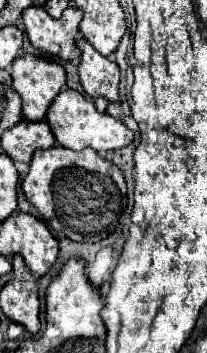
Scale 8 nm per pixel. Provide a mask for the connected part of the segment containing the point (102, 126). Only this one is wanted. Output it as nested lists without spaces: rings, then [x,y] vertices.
[[[62,90],[54,102],[48,108],[46,120],[52,128],[52,134],[56,138],[56,144],[70,148],[70,150],[84,150],[86,146],[94,148],[96,152],[108,152],[108,150],[116,150],[116,148],[124,148],[134,140],[134,132],[128,130],[122,122],[118,122],[116,118],[112,118],[110,114],[102,114],[96,110],[94,100],[88,100],[86,96],[82,96],[76,90]]]

